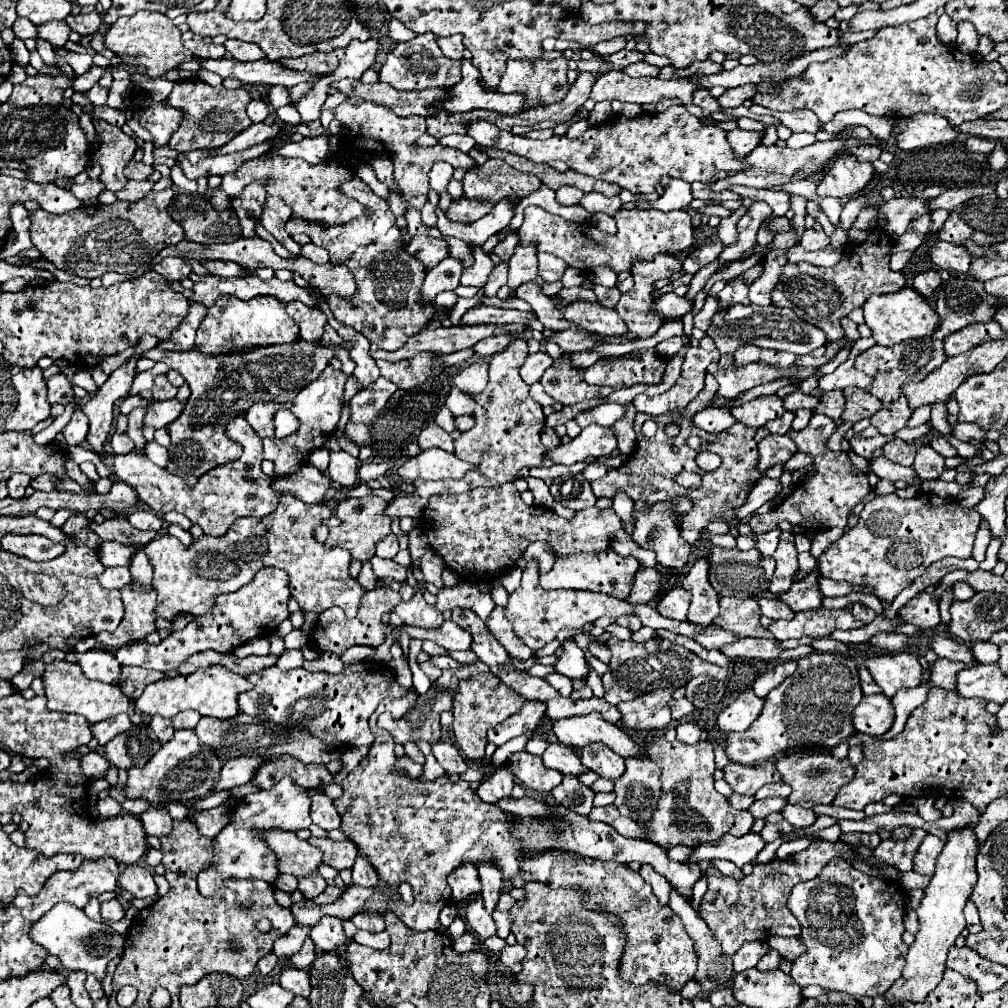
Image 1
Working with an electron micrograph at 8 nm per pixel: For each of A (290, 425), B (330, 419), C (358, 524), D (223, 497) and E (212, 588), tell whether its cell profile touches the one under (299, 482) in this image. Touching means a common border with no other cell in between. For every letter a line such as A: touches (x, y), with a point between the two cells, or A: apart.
A: apart
B: touches (294, 473)
C: apart
D: touches (274, 488)
E: touches (299, 498)

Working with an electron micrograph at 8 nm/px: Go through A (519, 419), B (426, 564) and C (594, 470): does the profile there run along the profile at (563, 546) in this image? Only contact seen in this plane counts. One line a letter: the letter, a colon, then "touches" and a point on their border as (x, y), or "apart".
A: touches (460, 493)
B: touches (440, 556)
C: apart

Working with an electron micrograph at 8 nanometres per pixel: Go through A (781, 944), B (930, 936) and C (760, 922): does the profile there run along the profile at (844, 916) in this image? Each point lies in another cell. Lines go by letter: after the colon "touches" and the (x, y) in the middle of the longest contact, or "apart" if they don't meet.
A: touches (803, 945)
B: touches (900, 973)
C: touches (807, 880)

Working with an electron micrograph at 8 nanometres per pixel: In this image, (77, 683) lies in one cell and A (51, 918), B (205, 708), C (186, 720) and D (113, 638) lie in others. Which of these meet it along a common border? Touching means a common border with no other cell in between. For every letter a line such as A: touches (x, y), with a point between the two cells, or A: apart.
A: apart
B: touches (134, 709)
C: apart
D: apart

